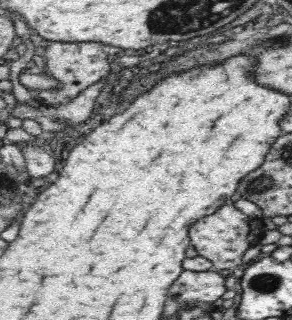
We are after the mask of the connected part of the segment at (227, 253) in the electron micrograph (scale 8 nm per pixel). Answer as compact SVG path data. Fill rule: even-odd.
M232 204L222 205L216 213L198 219L190 227L190 241L198 256L206 258L212 262L215 270L229 269L233 270L242 265L242 256L251 246L258 244L258 239L262 238L262 231L252 225L250 229L251 218L238 211Z

